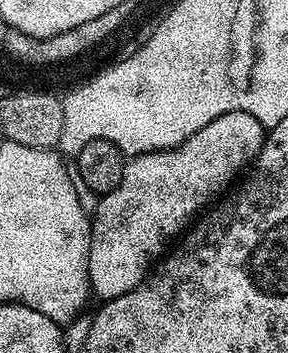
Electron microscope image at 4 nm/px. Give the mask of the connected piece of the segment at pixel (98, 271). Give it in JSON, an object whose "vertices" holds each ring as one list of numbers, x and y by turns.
{"vertices":[[222,113,222,117,214,117,210,125,198,129,177,147,131,156,124,164,122,181,113,191,100,196,98,209,91,216,91,294,107,301,143,283,157,260,169,250,168,242,175,240,190,220,199,216,221,194,219,191,260,154,265,134,266,128,250,113]]}

